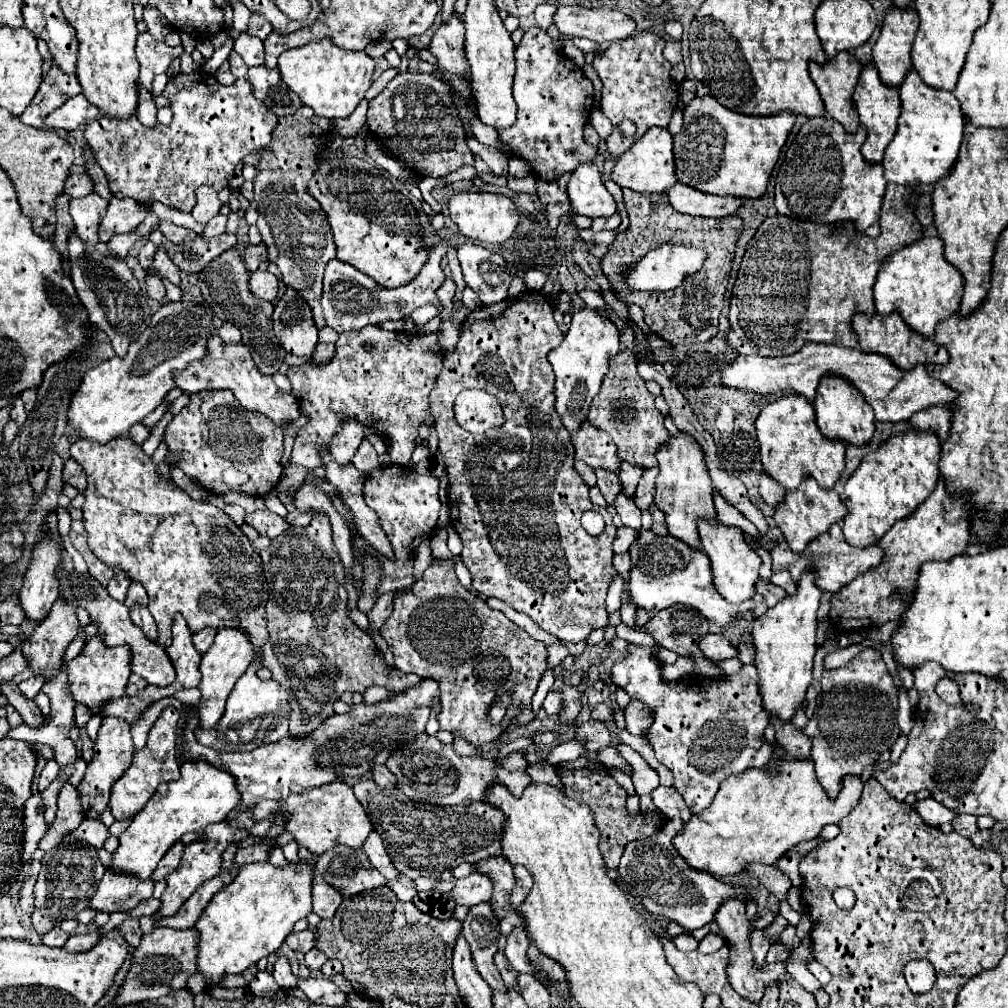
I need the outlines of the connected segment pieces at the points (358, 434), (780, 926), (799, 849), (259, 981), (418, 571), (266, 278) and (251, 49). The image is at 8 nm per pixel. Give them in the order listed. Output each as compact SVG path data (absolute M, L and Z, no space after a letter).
M350 420L347 424L343 424L337 430L335 440L331 442L331 456L337 464L347 466L351 464L353 456L355 456L362 438L365 434L365 426L359 424L356 420Z
M781 915L776 916L772 924L763 930L767 939L772 942L790 923Z
M809 840L809 842L801 842L801 844L793 846L791 850L787 850L787 852L775 862L775 866L777 866L783 874L787 874L789 880L791 880L795 886L799 886L799 870L797 870L797 864L799 864L799 860L801 860L811 848L819 846L819 842L821 842L821 840Z
M257 972L253 976L253 980L249 982L249 990L255 996L267 996L267 998L271 998L279 990L279 984L275 982L273 974L269 974L269 972Z
M429 536L423 538L423 542L419 544L417 552L415 552L415 562L414 562L414 578L415 581L419 580L427 568L427 564L431 564L433 556L431 556L431 550L429 550Z
M257 270L257 272L253 272L253 274L251 274L251 278L249 278L249 288L251 288L251 292L253 292L257 298L273 302L273 300L275 300L275 296L277 296L279 282L277 282L275 274Z
M245 32L235 40L233 50L245 60L245 64L247 64L249 68L253 68L253 66L261 66L261 64L265 62L263 40L259 40L259 38L251 38L251 36L245 34Z

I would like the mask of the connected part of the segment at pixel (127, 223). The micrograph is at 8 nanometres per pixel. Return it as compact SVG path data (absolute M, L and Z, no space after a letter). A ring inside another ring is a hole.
M113 197L109 201L107 214L99 226L101 242L107 242L113 234L131 232L145 220L145 216L149 216L149 212L151 212L151 208L147 204L139 204L131 198Z

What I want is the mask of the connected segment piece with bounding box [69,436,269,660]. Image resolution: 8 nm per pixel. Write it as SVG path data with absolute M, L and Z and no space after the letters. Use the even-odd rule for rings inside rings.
M119 436L105 446L95 444L93 440L75 438L69 452L87 474L87 488L83 492L85 504L81 510L89 548L107 566L125 570L131 580L145 586L149 594L149 612L157 622L157 644L163 648L171 644L173 616L175 612L181 612L193 632L199 632L205 626L243 628L247 636L251 636L251 642L255 644L255 660L259 660L259 648L263 646L263 640L267 640L265 602L269 598L269 588L263 576L261 556L253 546L258 537L257 531L247 524L239 528L217 506L197 502L183 488L161 478L155 472L153 458L145 456L145 452L129 436Z

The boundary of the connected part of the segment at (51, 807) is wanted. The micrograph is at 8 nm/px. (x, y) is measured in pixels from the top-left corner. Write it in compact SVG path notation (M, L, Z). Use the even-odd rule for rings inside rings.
M51 785L42 792L45 820L51 824L57 812L57 798L62 785Z

